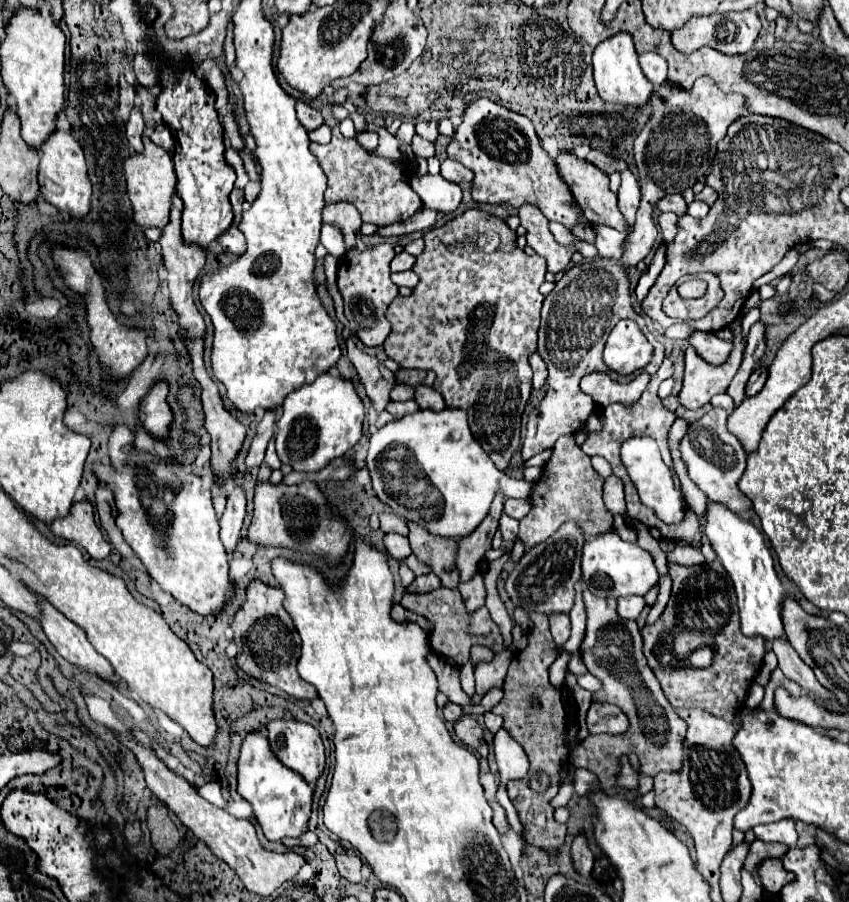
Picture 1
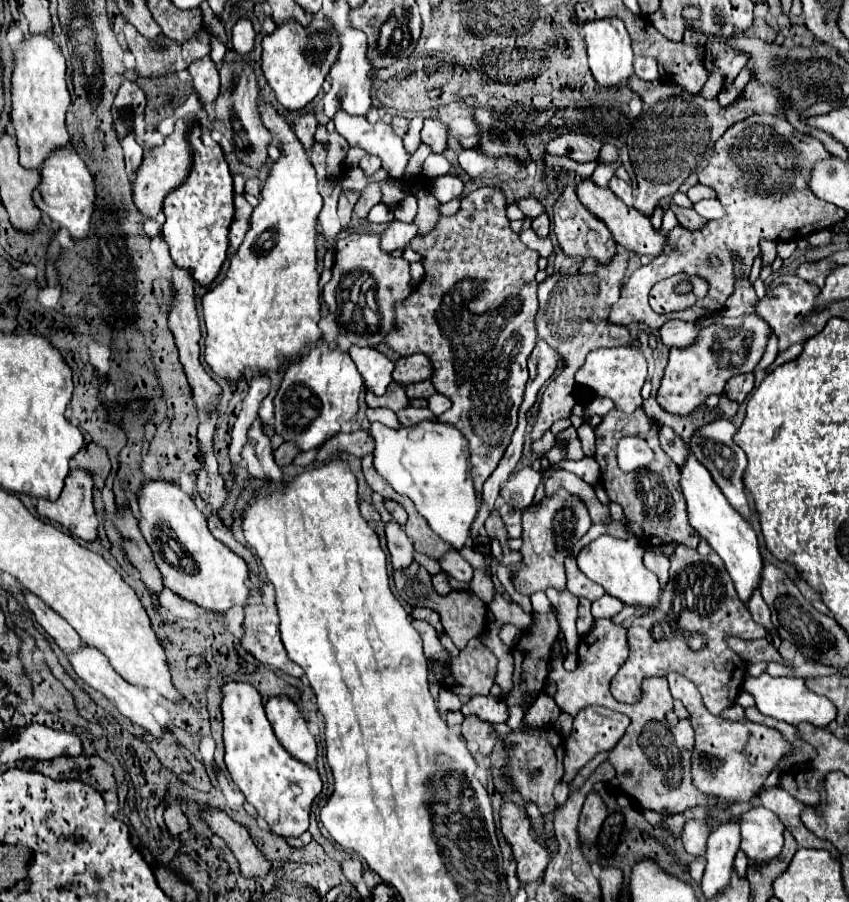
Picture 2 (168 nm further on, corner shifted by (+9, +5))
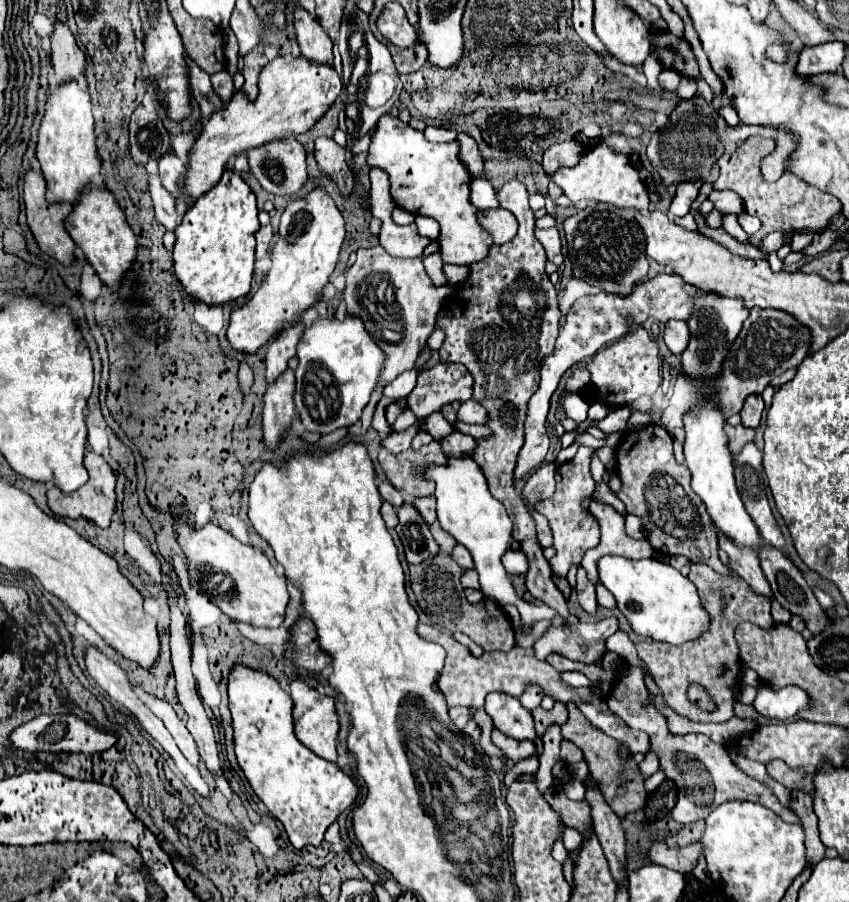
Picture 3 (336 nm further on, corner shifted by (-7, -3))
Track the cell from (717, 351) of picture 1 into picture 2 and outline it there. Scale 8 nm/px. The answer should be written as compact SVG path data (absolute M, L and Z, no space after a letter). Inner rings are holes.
M670 319L664 323L664 327L658 329L660 331L660 339L666 347L688 347L688 343L696 341L696 335L700 331L696 331L694 323L686 323L680 319Z

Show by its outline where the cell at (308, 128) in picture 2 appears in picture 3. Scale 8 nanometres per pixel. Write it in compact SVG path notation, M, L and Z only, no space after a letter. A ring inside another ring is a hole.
M318 137L316 139L314 157L320 165L320 171L330 175L338 183L340 191L344 195L348 195L352 191L352 171L346 163L344 155L346 155L346 147L340 147L332 137Z

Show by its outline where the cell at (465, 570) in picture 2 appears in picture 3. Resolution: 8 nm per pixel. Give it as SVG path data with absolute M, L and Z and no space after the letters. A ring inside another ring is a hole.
M456 545L456 547L454 547L454 551L452 551L452 559L454 559L460 567L464 567L464 569L474 569L472 555L470 555L470 551L468 551L466 547L462 547L462 545Z

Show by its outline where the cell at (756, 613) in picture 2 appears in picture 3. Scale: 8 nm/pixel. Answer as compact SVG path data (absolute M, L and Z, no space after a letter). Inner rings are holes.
M724 535L718 537L720 541L720 547L728 553L730 557L730 567L752 587L752 591L756 595L762 595L762 597L768 597L768 599L774 599L772 595L772 589L766 581L766 575L762 573L762 567L760 567L760 561L756 557L756 553L748 551L748 549L738 549L732 545L730 539L726 539Z

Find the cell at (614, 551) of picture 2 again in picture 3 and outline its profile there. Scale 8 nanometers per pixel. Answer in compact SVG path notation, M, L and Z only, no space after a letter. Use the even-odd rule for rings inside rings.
M606 555L598 561L598 573L602 585L616 597L618 609L626 615L636 633L676 645L696 639L708 629L708 613L700 605L696 587L672 565L656 559L634 561Z

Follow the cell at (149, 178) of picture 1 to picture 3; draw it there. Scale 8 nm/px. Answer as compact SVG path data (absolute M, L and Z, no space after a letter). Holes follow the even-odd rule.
M278 55L262 69L258 89L260 93L254 103L248 103L246 95L242 91L236 91L230 103L224 107L224 111L216 111L216 115L212 115L212 119L208 119L208 123L204 125L200 139L190 149L190 167L184 173L180 195L174 199L178 215L186 211L186 197L196 201L200 195L204 195L218 183L230 155L238 155L246 149L260 147L272 139L284 139L290 135L310 131L314 123L324 117L324 113L340 95L342 81L332 65L312 63L302 55L292 57L290 61Z

